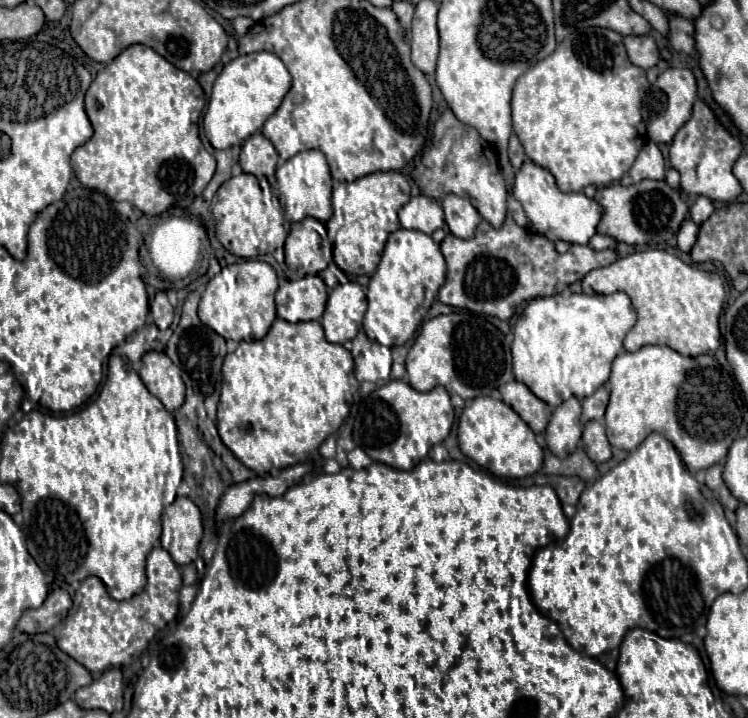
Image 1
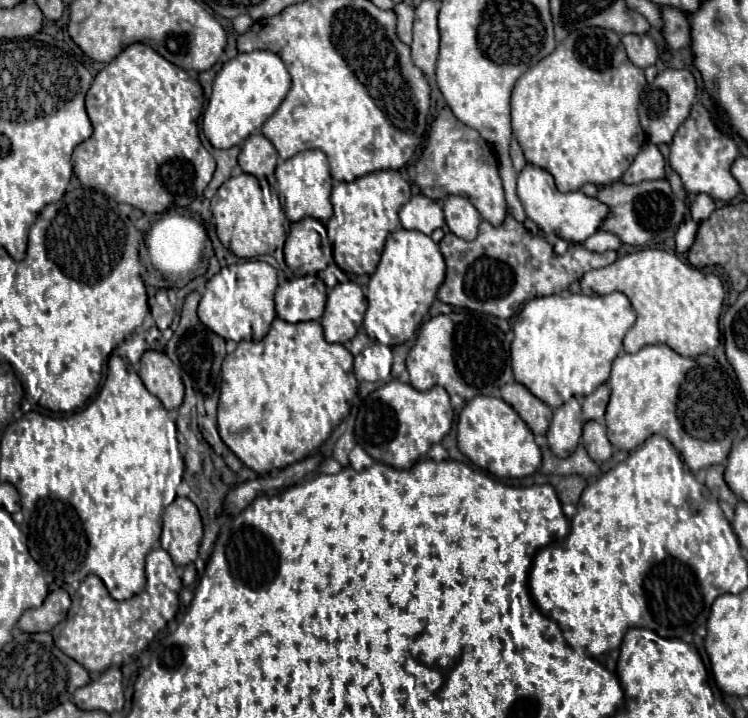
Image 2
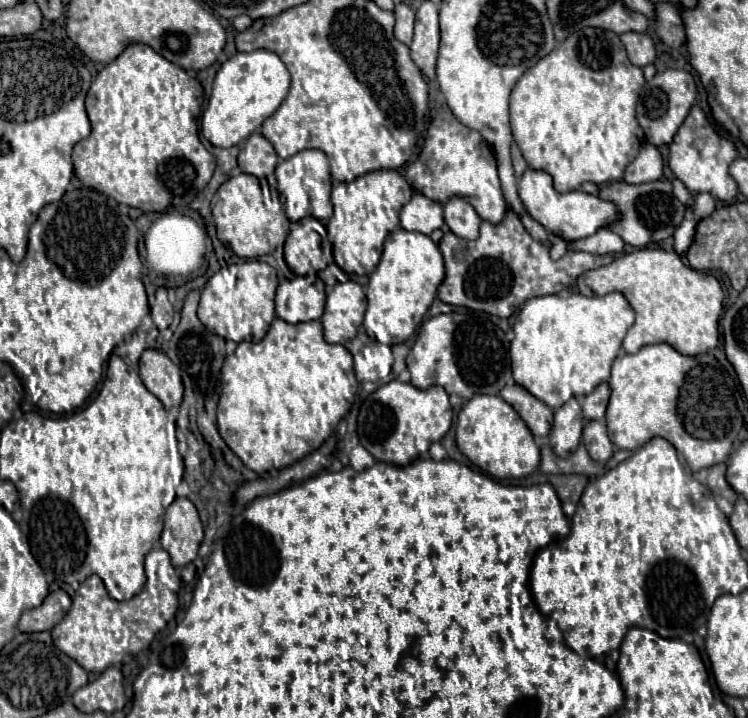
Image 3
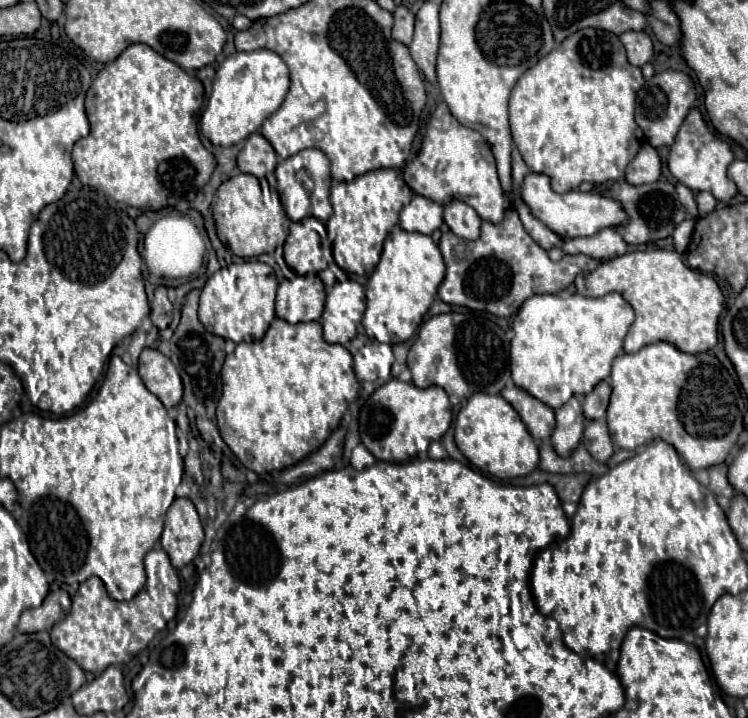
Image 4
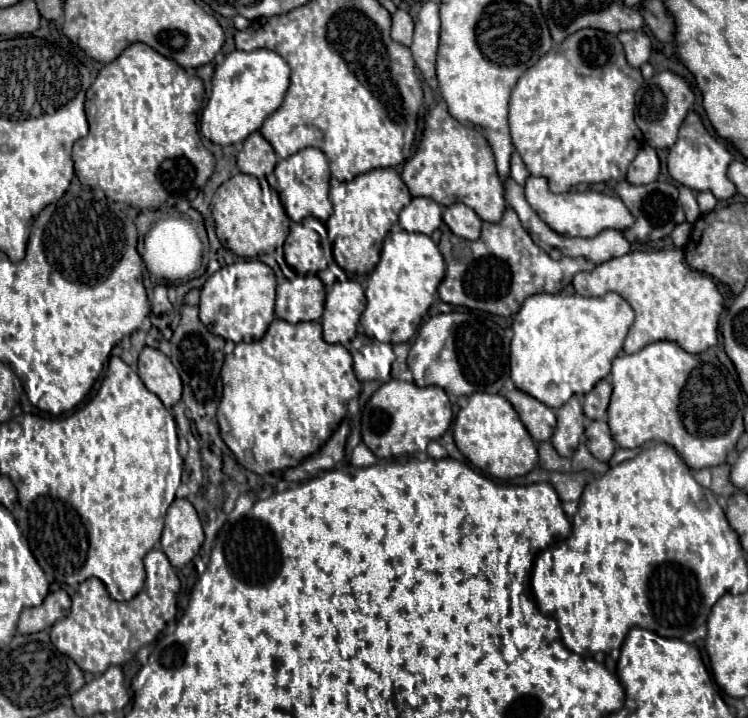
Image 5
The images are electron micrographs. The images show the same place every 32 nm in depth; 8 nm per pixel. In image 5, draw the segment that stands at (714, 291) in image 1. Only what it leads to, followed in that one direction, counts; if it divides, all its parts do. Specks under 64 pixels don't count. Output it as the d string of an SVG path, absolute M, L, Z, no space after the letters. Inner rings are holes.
M634 250L620 258L612 258L590 272L578 272L572 286L580 296L602 296L606 292L616 292L632 306L636 312L636 322L624 340L626 354L638 352L658 340L676 342L692 354L704 352L718 342L718 320L724 300L712 278L692 270L684 262L682 250Z

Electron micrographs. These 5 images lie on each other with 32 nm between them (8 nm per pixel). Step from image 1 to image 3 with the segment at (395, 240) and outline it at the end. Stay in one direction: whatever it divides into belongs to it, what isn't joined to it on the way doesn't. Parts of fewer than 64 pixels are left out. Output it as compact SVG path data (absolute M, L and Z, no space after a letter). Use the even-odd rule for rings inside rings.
M402 228L390 232L384 242L380 264L365 287L367 308L362 325L366 334L390 346L412 338L422 324L422 318L428 312L444 276L442 254L430 236Z

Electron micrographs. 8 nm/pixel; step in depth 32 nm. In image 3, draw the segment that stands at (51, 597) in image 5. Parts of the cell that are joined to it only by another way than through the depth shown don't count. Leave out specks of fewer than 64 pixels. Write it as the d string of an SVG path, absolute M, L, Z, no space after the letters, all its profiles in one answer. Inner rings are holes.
M62 589L50 592L42 606L26 610L18 622L20 632L42 632L52 630L71 607L70 596Z

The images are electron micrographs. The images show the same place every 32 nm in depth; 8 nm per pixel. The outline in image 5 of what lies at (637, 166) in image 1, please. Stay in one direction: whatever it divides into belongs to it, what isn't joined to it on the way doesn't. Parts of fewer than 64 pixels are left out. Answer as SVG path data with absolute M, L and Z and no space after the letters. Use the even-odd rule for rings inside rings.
M646 144L640 148L634 162L630 164L626 178L632 184L650 184L658 178L658 174L660 174L660 162L658 162L656 150Z

